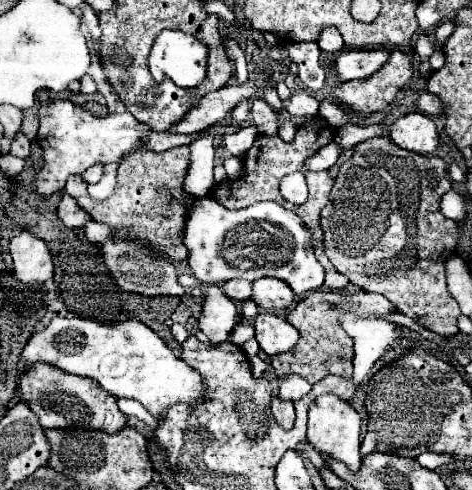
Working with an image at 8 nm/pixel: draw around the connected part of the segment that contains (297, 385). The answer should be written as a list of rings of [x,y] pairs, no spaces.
[[[299,376],[279,378],[279,398],[283,398],[283,400],[289,400],[295,404],[309,390],[311,390],[311,384]]]

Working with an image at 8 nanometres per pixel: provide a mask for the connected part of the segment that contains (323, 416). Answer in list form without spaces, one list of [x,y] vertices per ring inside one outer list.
[[[325,394],[319,396],[311,408],[309,408],[309,424],[307,424],[307,440],[309,444],[325,454],[331,456],[333,460],[343,462],[351,472],[357,472],[361,466],[361,456],[359,456],[359,426],[361,426],[361,418],[359,414],[353,410],[353,406],[349,402],[339,400],[333,394]]]

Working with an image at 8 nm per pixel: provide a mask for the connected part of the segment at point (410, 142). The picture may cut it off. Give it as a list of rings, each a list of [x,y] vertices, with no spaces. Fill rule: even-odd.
[[[419,112],[397,118],[389,126],[389,138],[399,148],[417,154],[435,154],[439,146],[439,132],[435,122]]]

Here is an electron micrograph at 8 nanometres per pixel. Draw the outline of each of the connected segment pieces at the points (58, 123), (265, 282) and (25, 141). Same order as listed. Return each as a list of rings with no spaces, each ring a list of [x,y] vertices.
[[[59,98],[39,110],[39,120],[41,124],[37,142],[43,148],[45,166],[37,174],[37,192],[43,196],[59,192],[65,186],[67,176],[83,174],[93,164],[121,162],[125,154],[141,146],[141,138],[149,130],[147,124],[137,122],[127,110],[123,114],[107,114],[103,118],[97,118],[91,116],[83,106]]]
[[[259,278],[251,284],[251,288],[253,288],[251,290],[253,302],[267,312],[285,310],[295,300],[295,292],[289,288],[289,284],[277,278]]]
[[[19,134],[17,140],[11,146],[10,153],[17,156],[17,158],[29,158],[29,154],[31,154],[31,141],[27,136]]]

